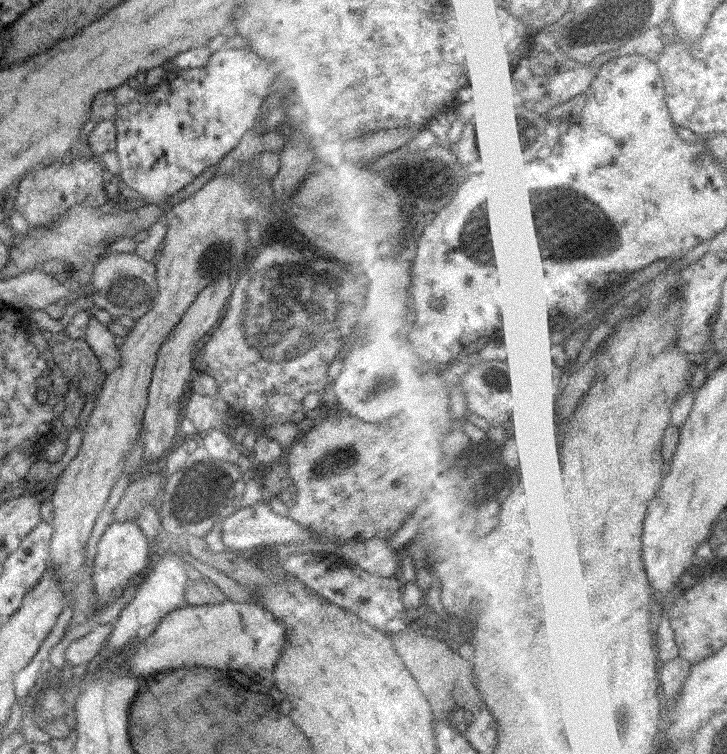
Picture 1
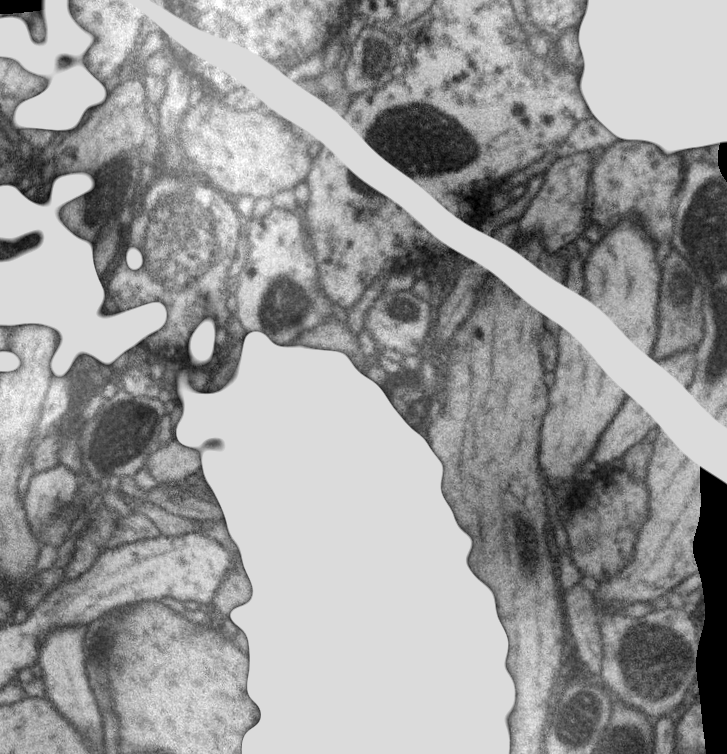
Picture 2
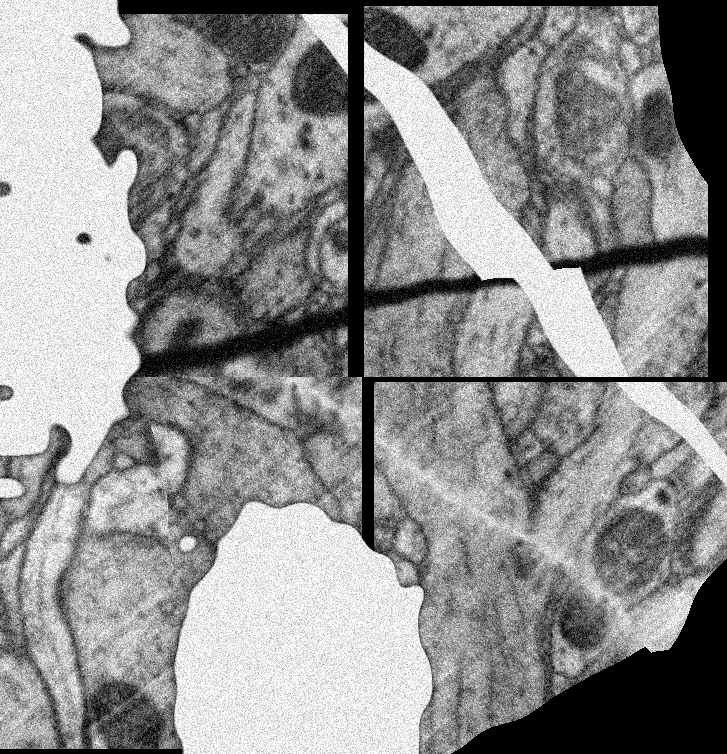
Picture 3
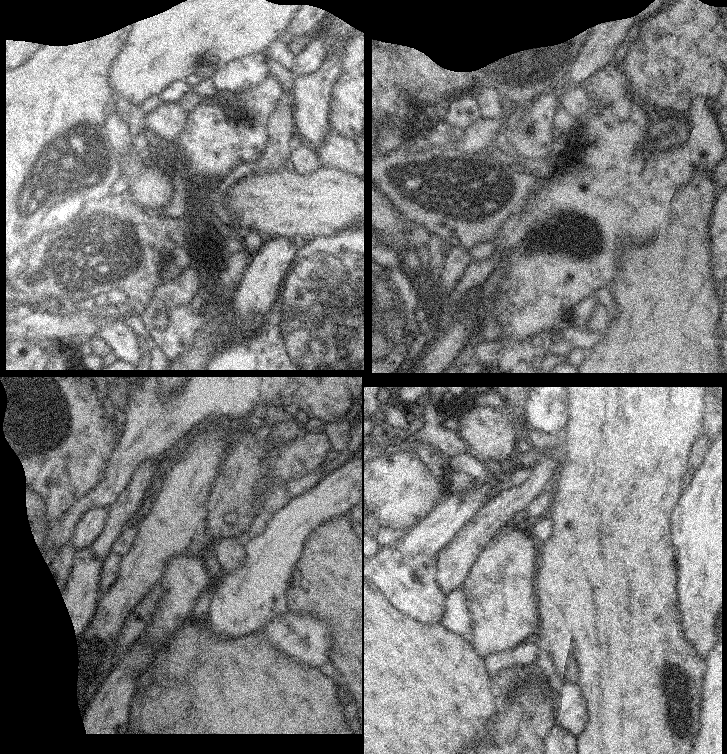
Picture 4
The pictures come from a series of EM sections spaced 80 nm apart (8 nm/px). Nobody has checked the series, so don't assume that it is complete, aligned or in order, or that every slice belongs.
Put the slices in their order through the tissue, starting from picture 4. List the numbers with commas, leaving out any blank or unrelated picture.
4, 3, 1, 2

